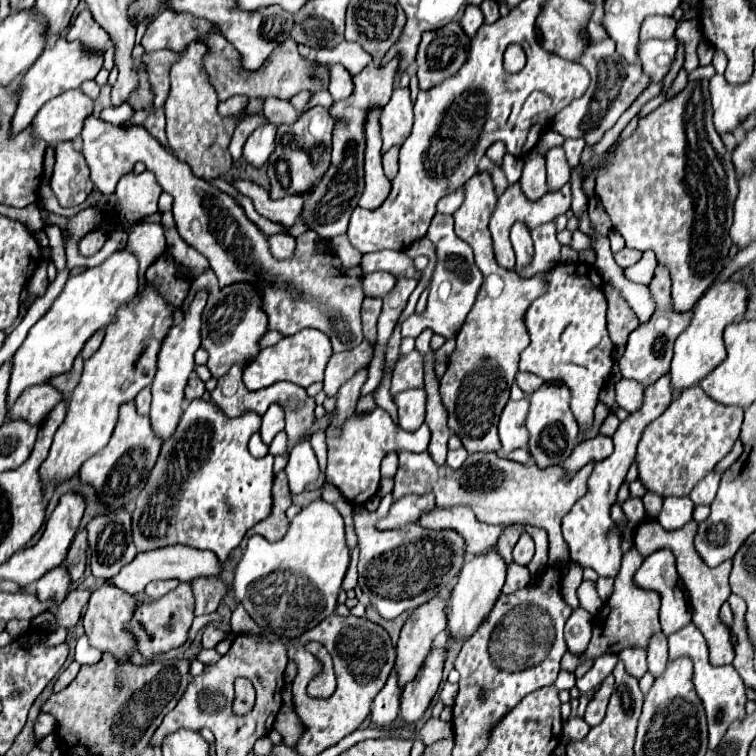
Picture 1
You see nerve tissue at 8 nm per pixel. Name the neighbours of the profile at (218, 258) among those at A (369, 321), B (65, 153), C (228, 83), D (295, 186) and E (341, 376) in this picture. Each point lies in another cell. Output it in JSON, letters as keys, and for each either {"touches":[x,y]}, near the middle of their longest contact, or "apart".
{"A":{"touches":[361,317]},"B":{"touches":[87,166]},"C":"apart","D":"apart","E":{"touches":[348,349]}}

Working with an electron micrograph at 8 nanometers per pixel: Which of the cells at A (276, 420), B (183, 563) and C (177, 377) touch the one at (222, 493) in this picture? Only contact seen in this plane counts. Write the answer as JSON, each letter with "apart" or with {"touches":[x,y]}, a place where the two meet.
{"A":{"touches":[260,422]},"B":{"touches":[185,545]},"C":{"touches":[177,424]}}

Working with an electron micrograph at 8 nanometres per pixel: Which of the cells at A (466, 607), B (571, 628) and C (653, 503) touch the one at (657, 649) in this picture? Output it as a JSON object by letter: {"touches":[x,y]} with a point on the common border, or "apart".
{"A":"apart","B":"apart","C":"apart"}

